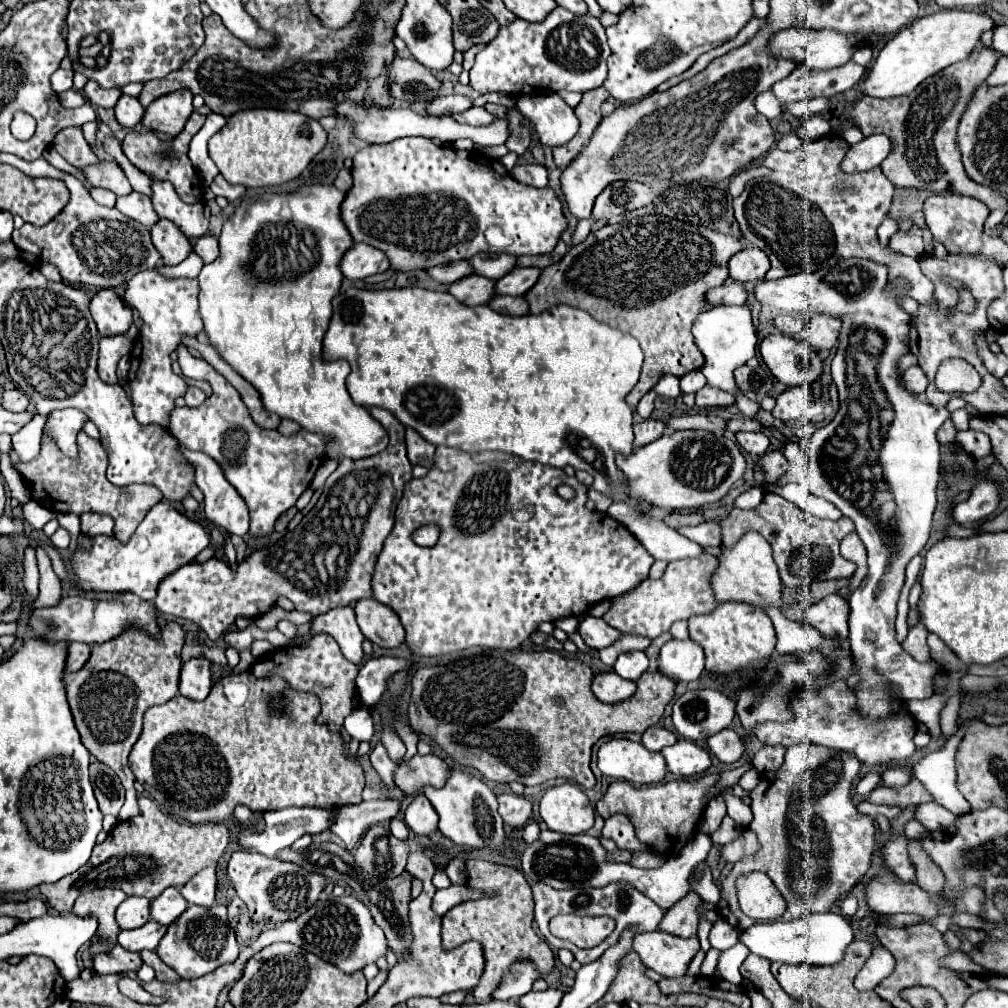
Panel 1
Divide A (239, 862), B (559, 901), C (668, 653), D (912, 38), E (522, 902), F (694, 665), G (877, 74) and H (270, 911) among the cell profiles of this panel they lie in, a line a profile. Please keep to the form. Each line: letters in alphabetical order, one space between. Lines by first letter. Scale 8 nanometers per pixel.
A H
B
C F
D G
E

